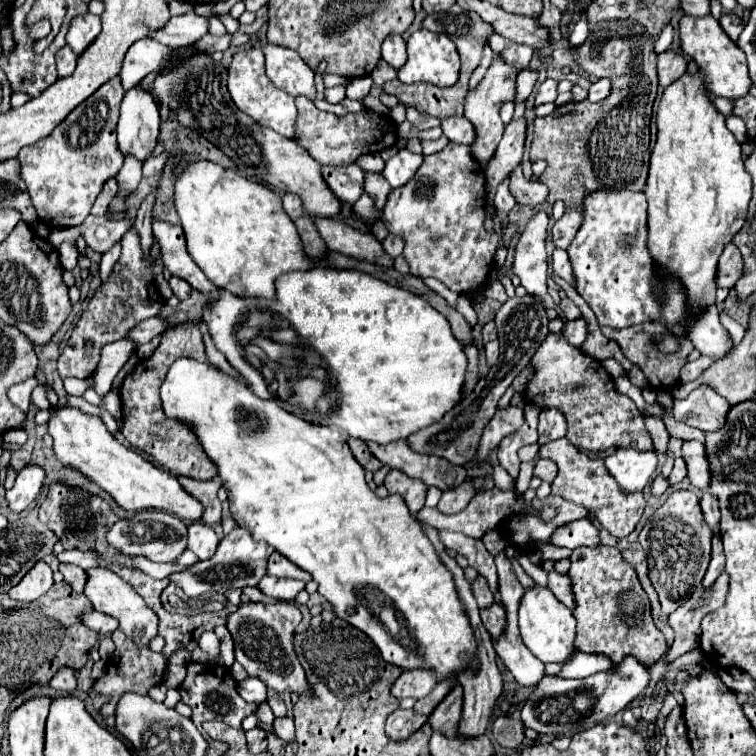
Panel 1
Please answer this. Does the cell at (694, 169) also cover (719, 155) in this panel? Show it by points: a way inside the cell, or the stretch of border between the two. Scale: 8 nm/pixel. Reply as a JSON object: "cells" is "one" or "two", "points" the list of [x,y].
{"cells":"one","points":[[708,163]]}

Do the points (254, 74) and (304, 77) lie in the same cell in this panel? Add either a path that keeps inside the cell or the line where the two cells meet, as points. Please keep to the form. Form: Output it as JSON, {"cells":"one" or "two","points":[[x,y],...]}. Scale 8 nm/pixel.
{"cells":"two","points":[[261,47],[265,56],[265,73],[270,82],[273,82],[274,86],[277,86],[280,90],[284,90],[290,96],[295,97]]}

